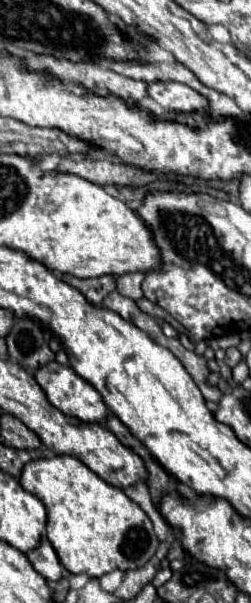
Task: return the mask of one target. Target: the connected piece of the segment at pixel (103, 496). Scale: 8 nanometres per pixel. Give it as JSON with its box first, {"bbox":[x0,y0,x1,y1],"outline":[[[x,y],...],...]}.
{"bbox":[20,456,158,578],"outline":[[[54,456],[50,460],[32,460],[24,466],[20,484],[26,492],[44,502],[48,512],[46,536],[68,572],[86,572],[92,578],[100,578],[116,568],[140,568],[156,554],[158,538],[146,512],[120,488],[104,482],[78,458]]]}

